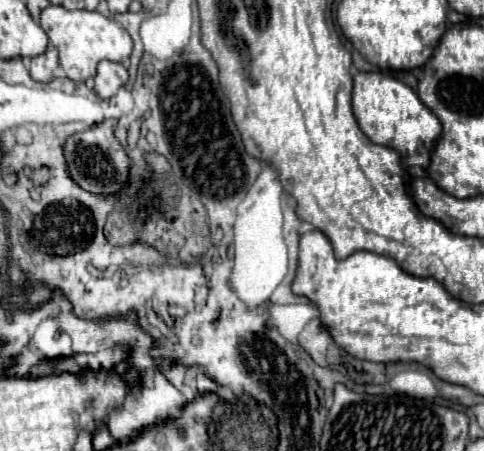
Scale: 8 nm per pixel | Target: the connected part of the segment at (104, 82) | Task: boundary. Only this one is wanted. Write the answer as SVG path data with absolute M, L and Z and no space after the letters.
M102 60L94 76L94 92L98 94L98 98L108 100L118 92L120 86L126 84L126 80L128 80L128 70L120 62Z

